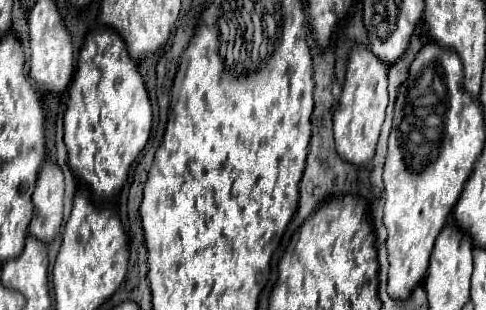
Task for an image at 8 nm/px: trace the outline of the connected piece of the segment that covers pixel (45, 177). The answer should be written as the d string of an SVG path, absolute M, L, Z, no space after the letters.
M46 159L40 167L36 189L32 195L34 215L30 221L30 235L50 243L62 223L62 205L64 205L64 177L58 163Z

